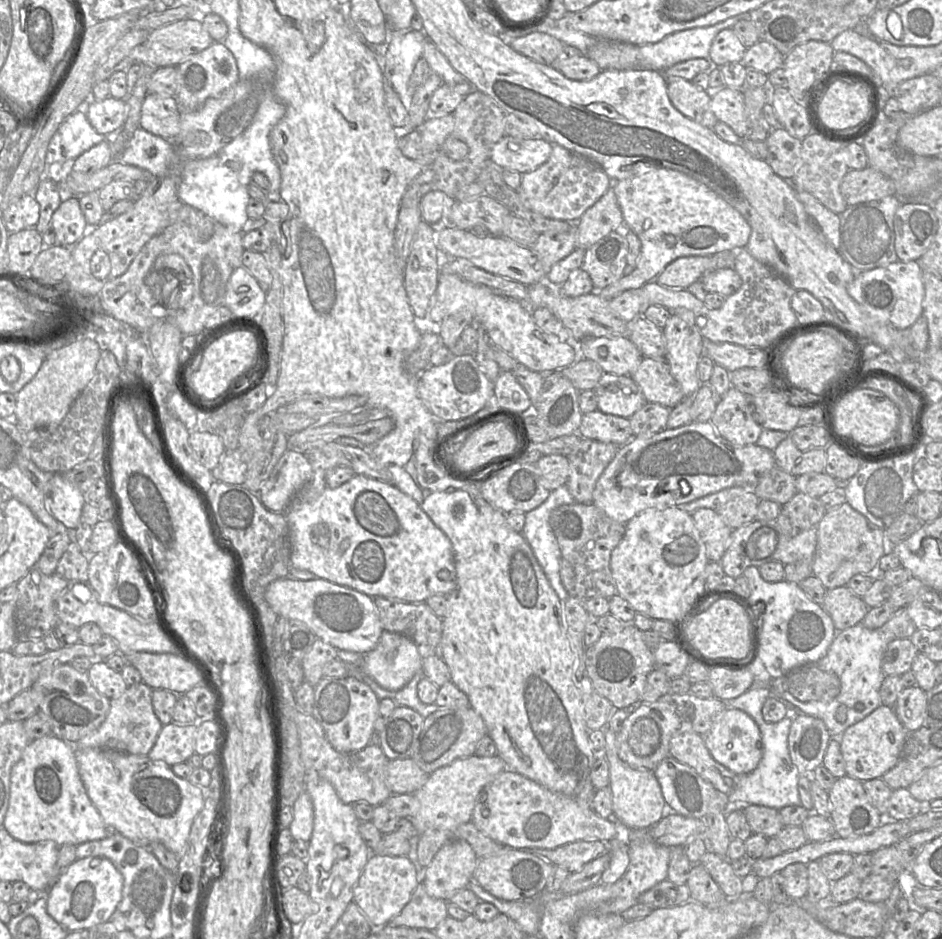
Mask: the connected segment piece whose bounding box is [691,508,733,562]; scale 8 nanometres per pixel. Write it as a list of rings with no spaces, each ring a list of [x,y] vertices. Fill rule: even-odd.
[[[699,508],[691,515],[701,534],[709,561],[720,562],[733,530],[712,509]]]

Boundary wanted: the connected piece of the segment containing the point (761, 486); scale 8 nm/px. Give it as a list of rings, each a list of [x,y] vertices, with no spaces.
[[[774,467],[758,481],[754,493],[760,500],[774,501],[782,506],[798,492],[795,482],[795,476]]]

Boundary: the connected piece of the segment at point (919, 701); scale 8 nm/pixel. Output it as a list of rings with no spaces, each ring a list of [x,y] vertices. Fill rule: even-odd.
[[[918,686],[904,688],[894,705],[898,719],[908,732],[913,732],[924,725],[926,694]]]

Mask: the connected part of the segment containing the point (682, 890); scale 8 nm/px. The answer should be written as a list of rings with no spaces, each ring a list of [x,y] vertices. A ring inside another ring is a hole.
[[[668,879],[656,884],[642,893],[638,903],[643,903],[652,909],[667,908],[684,904],[691,900],[687,884],[675,884]]]

